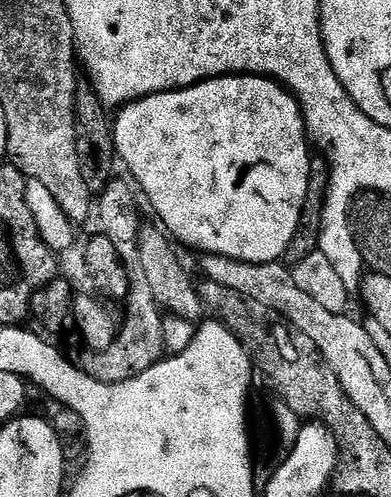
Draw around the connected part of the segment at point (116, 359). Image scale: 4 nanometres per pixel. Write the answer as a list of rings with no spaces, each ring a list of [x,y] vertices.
[[[115,242],[116,248],[121,260],[127,260],[129,264],[128,282],[130,284],[129,293],[125,299],[127,306],[127,320],[120,325],[115,341],[103,353],[105,362],[101,363],[99,368],[100,381],[111,384],[113,382],[122,382],[131,379],[135,375],[142,374],[147,368],[153,367],[165,354],[165,342],[162,331],[162,313],[154,300],[153,291],[148,283],[148,279],[143,272],[143,268],[135,268],[129,250],[125,250],[123,242]]]

